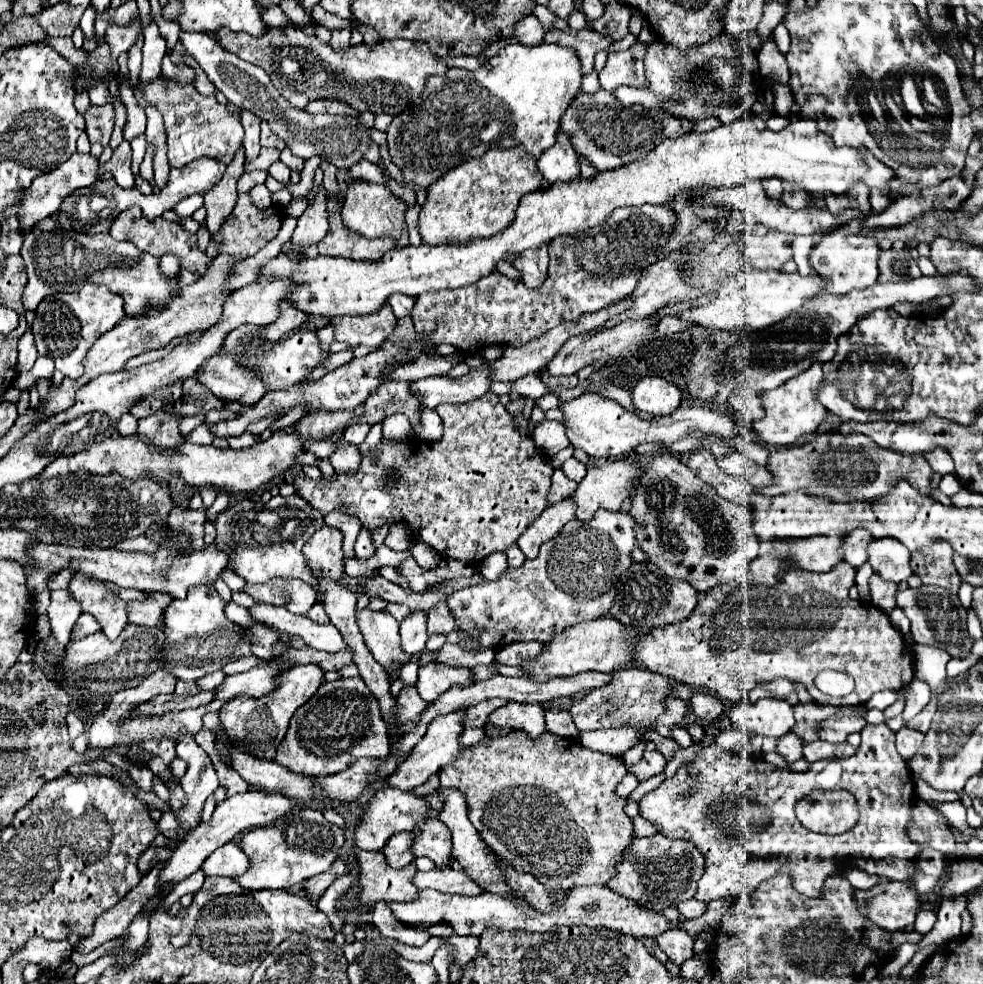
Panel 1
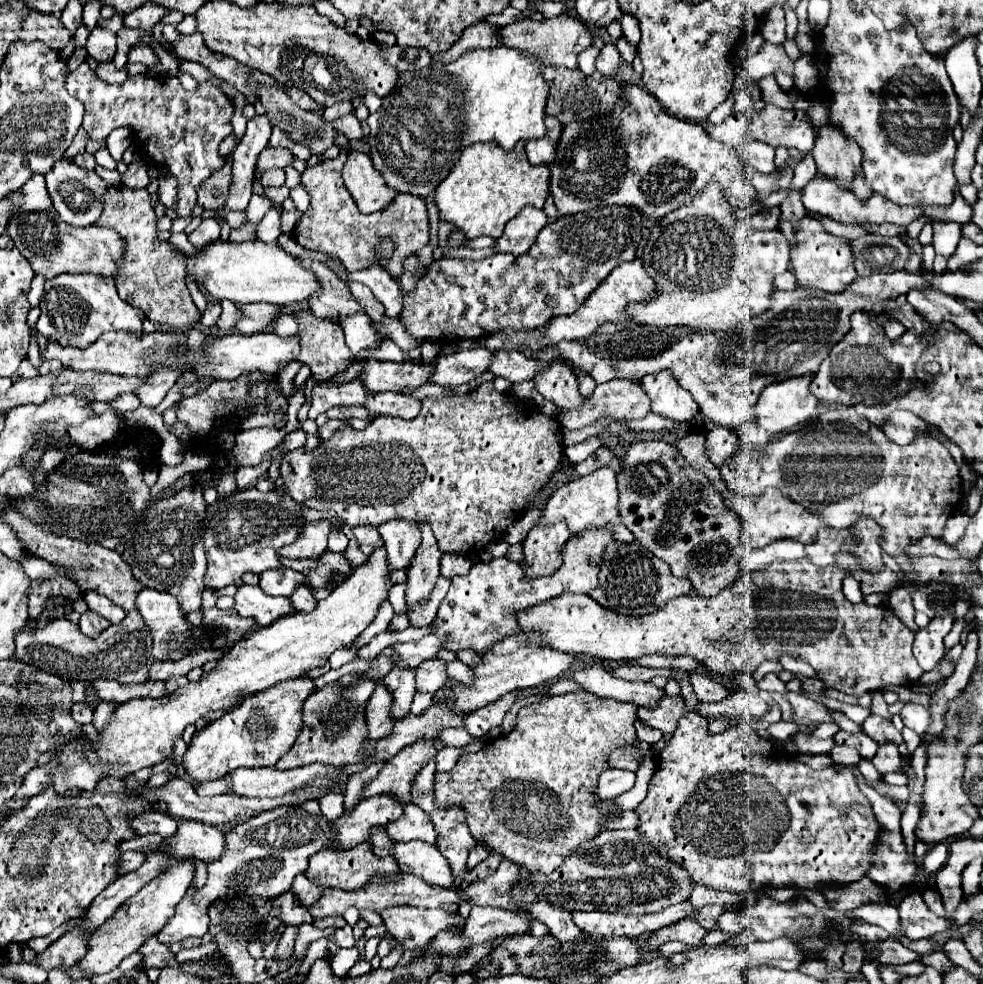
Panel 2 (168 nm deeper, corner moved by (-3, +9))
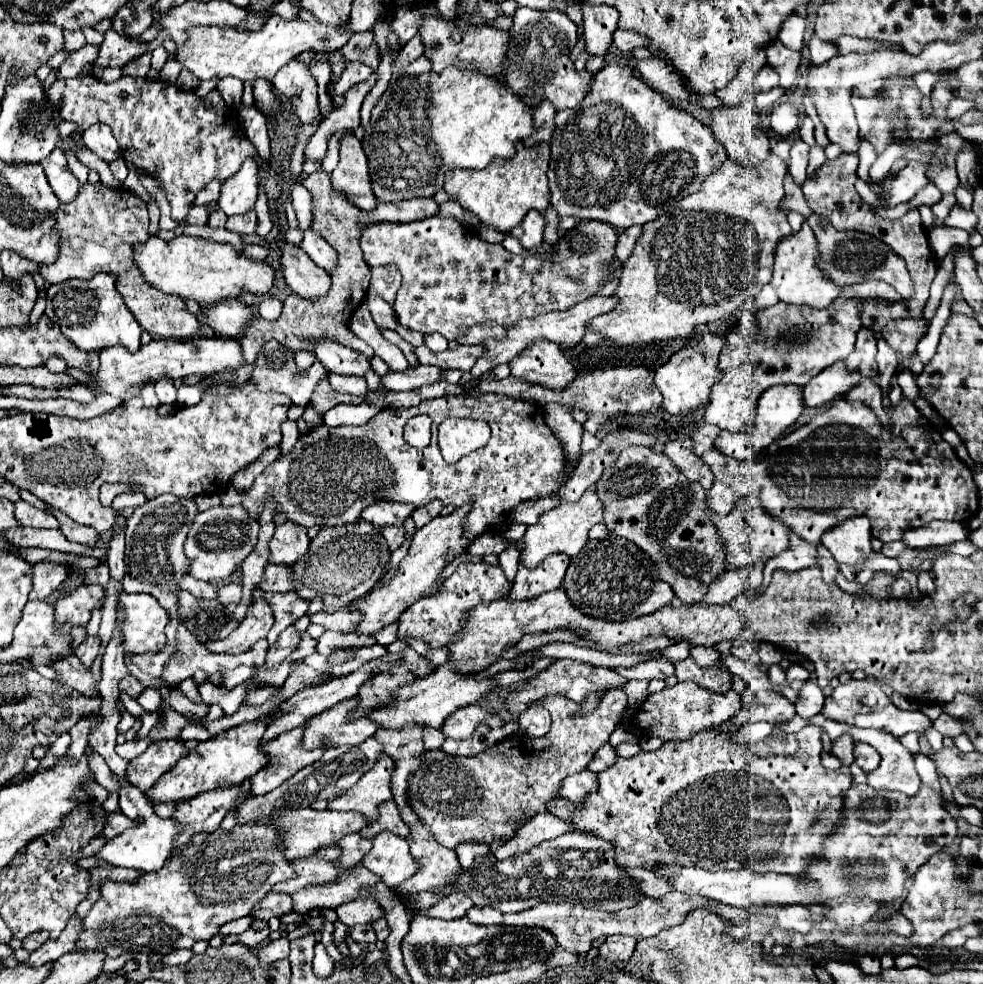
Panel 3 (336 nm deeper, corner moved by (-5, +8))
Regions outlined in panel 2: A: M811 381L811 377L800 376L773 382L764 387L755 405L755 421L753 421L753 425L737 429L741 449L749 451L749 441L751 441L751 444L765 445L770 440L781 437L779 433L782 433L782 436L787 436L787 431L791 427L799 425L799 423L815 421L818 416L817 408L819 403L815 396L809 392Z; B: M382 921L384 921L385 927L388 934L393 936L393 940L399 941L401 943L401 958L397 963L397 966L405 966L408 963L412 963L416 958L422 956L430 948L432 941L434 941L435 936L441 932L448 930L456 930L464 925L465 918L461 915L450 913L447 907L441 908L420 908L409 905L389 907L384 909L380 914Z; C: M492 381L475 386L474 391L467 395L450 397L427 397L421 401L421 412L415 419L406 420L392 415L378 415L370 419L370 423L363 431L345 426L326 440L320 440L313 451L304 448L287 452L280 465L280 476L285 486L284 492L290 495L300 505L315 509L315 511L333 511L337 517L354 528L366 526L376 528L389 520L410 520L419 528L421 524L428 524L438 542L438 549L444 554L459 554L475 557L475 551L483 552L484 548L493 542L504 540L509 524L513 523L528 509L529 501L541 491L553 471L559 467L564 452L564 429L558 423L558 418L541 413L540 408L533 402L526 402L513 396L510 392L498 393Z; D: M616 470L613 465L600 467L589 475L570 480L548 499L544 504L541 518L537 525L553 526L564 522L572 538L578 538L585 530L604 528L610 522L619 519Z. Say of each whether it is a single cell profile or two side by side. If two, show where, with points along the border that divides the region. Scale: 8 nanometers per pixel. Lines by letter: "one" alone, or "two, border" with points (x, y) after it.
A: one
B: one
C: one
D: one

